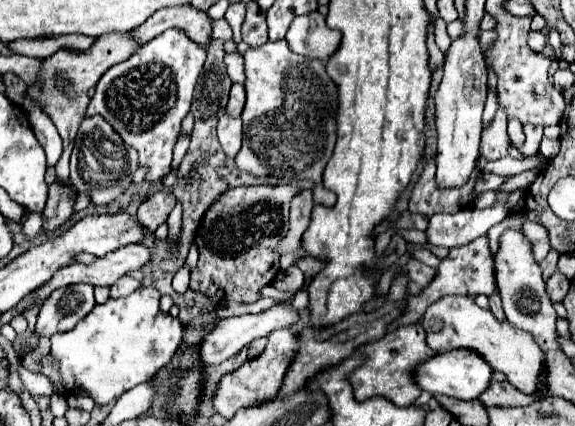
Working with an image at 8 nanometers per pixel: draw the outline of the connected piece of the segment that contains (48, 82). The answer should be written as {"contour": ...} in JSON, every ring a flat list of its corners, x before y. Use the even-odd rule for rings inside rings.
{"contour":[[129,32,127,34,105,34,103,38,95,40,95,44,89,50,79,52,79,54,75,54,69,48,61,48,53,56,43,60,37,78,31,82,31,86,27,86,27,96,35,102,35,106,39,106,51,118,59,136,63,138,63,154,55,166,59,178,69,178,69,156,73,150,73,140,75,140,79,124,85,116,85,108,89,104,87,90,99,82,103,72,107,72,111,66,127,60,137,48,139,46,135,46,135,40,131,38],[59,80,65,82,63,88,59,86]]}

